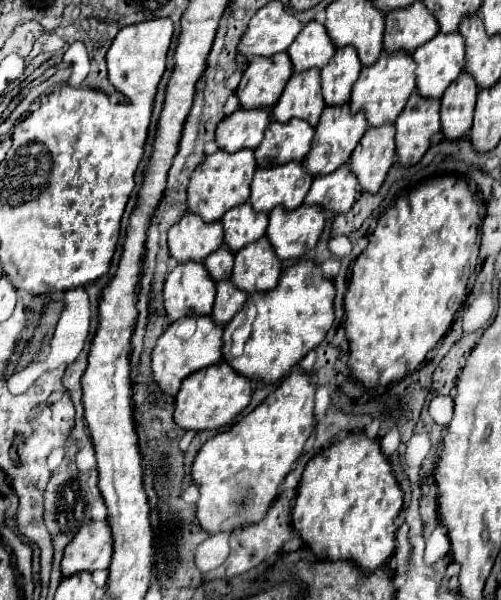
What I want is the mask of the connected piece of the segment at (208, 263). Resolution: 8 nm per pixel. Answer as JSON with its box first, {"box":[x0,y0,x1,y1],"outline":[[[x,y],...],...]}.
{"box":[205,245,233,283],"outline":[[[223,245],[213,255],[209,255],[209,259],[205,259],[205,267],[209,271],[209,277],[215,283],[225,281],[231,277],[231,271],[233,271],[233,253]]]}

